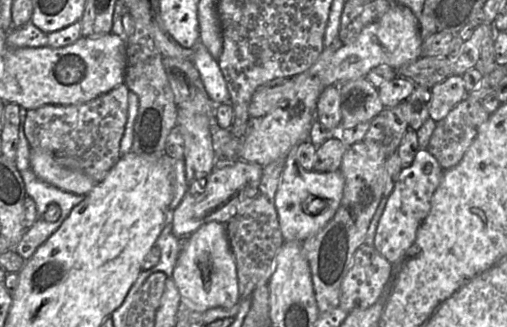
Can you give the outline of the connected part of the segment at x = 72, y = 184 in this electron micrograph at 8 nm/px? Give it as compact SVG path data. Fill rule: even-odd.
M30 147L30 165L35 175L61 190L87 195L95 182L84 173L62 166L50 153Z

